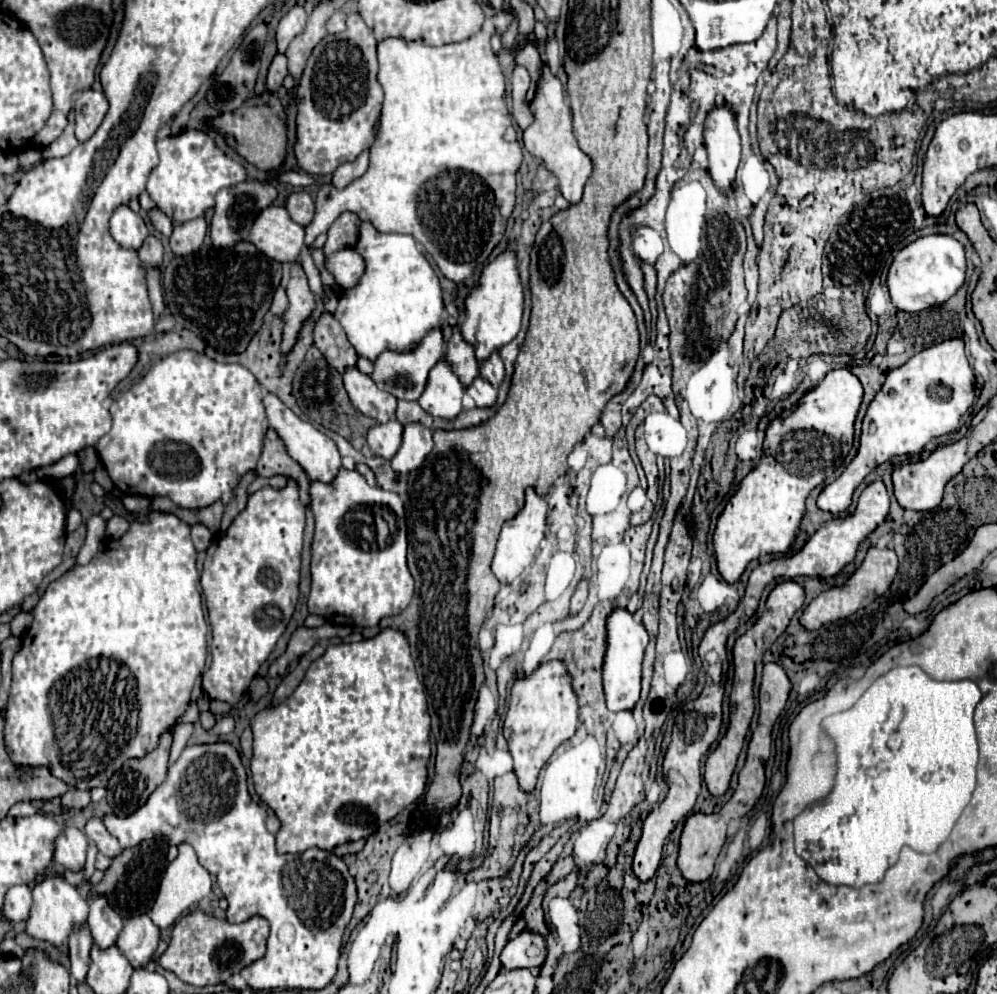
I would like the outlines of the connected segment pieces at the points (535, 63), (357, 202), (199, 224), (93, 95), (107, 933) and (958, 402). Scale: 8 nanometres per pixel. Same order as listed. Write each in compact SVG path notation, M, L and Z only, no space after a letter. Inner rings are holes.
M528 42L524 48L516 50L514 54L516 62L524 68L530 70L530 76L532 76L532 86L528 90L528 100L534 98L534 90L536 90L536 80L538 80L538 68L542 66L542 60L540 60L540 52L538 52L538 46L534 42Z
M498 12L485 20L484 28L476 36L440 48L398 38L388 38L378 44L378 82L384 88L384 102L382 126L370 150L370 166L364 176L344 190L332 188L330 184L320 186L316 216L312 224L306 226L306 246L310 246L318 234L326 232L342 212L350 210L362 220L372 222L380 232L412 234L452 282L468 280L474 270L488 260L492 250L502 242L506 220L514 210L516 174L522 164L520 144L504 140L504 130L512 124L512 116L506 104L506 78L490 48L490 36L496 33L501 37L511 22L510 14Z
M196 218L196 220L184 222L184 224L176 224L174 232L170 236L172 252L176 256L188 256L188 254L198 252L204 244L206 228L208 228L208 224L204 218Z
M84 90L76 98L76 138L78 142L86 142L102 124L108 112L108 100L102 92Z
M98 896L90 900L90 916L88 916L88 928L94 940L96 948L110 948L118 940L118 932L122 932L122 918L110 908L106 896Z
M944 340L914 354L906 364L888 372L882 390L872 400L862 422L862 438L856 458L848 464L842 476L828 484L818 496L818 508L832 514L844 512L852 504L852 494L858 484L880 464L892 456L918 454L936 436L950 434L958 428L962 414L974 402L974 372L964 352L964 340Z

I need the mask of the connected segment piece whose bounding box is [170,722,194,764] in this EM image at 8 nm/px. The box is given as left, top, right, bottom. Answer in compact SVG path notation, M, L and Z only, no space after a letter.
M190 722L180 724L180 726L174 728L174 732L172 732L172 736L174 736L174 744L172 744L172 752L170 752L170 764L176 762L176 758L178 758L180 752L184 750L188 738L192 736L192 730L194 730L194 724L190 724Z

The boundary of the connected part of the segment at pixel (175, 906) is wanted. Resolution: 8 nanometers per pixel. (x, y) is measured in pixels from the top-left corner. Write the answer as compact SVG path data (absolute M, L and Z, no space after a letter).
M180 844L178 846L180 854L174 862L168 864L166 872L164 872L164 878L162 878L162 884L160 884L160 892L158 892L158 898L154 902L154 908L150 912L150 918L154 920L154 924L160 928L160 930L166 930L170 926L176 924L176 920L182 916L184 910L188 910L192 904L200 902L204 896L210 894L212 890L212 878L210 878L210 872L200 866L198 858L196 858L196 852L190 844Z

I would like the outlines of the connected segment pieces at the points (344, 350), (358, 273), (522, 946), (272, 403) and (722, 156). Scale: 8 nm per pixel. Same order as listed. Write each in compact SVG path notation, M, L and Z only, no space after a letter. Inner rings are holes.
M324 312L322 318L316 322L314 346L324 354L326 362L332 368L336 368L340 374L346 368L356 366L358 354L354 352L352 344L348 342L346 332L340 326L340 322L332 314L328 314L328 312Z
M348 248L328 256L326 268L338 280L338 284L348 290L354 288L354 284L358 284L358 280L362 278L362 272L366 272L366 262L362 260L362 256L358 256L356 250Z
M530 930L520 932L512 938L506 948L502 950L502 966L508 970L514 968L538 968L546 958L546 940L540 934Z
M266 394L264 396L264 408L266 408L266 416L270 422L270 428L274 428L280 438L284 440L288 454L306 470L310 480L318 480L318 482L326 482L332 484L334 476L340 472L342 468L342 456L334 444L332 438L328 438L326 434L322 434L320 430L316 430L310 422L300 420L278 396L274 394Z
M728 106L716 108L708 114L704 124L704 140L710 162L710 176L724 196L734 188L736 168L740 162L740 136L736 118Z

